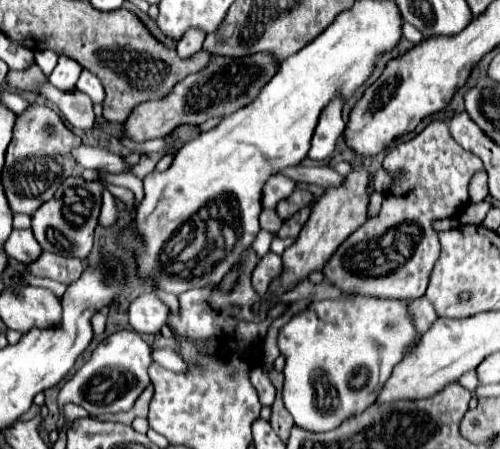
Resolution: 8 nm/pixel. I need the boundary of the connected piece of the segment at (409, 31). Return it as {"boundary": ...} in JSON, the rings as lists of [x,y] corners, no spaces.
{"boundary":[[[403,21],[402,25],[403,37],[409,40],[412,44],[416,45],[423,40],[422,34],[411,24]]]}

